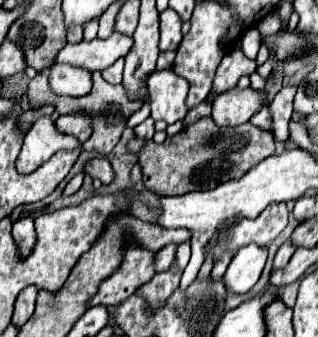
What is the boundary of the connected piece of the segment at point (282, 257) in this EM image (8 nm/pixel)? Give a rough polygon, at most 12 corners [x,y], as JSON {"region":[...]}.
{"region":[[287,239],[273,261],[275,269],[281,269],[289,263],[297,247]]}

